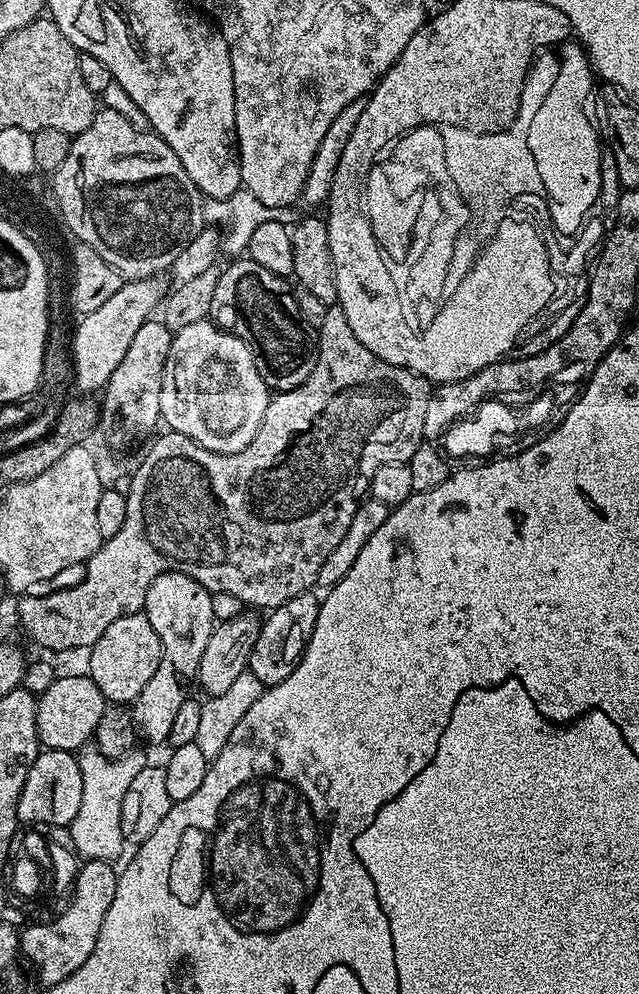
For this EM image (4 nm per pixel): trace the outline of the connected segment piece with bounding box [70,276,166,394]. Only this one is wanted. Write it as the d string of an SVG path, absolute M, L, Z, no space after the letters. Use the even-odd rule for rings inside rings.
M147 276L121 283L118 294L113 294L103 306L98 306L98 310L85 312L76 320L71 333L70 353L75 372L74 384L84 391L81 393L96 394L108 385L110 374L118 370L118 362L122 362L138 326L153 319L155 312L152 311L161 307L166 296L162 281L160 276Z

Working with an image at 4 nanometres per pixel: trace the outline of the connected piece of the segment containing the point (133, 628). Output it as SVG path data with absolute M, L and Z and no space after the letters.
M143 611L126 614L118 618L118 622L110 622L98 642L87 653L87 675L92 677L94 686L102 690L105 701L116 706L128 706L142 694L146 682L154 670L158 670L158 662L162 658L162 642L158 634L154 634L154 626L145 618Z

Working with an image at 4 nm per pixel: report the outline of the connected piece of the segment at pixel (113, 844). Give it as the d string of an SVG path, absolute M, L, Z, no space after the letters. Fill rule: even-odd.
M94 746L85 747L78 759L82 770L82 806L78 806L78 814L74 814L74 822L70 825L75 855L84 860L116 862L126 851L122 838L122 798L126 798L126 790L130 790L130 782L134 782L138 770L145 768L146 760L140 750L111 760Z

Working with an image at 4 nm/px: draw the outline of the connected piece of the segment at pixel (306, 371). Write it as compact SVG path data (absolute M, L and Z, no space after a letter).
M236 258L232 265L221 271L218 287L214 290L214 302L210 319L218 328L234 334L246 342L250 354L254 358L254 366L258 366L258 374L262 374L264 385L269 390L285 392L294 390L306 378L310 378L310 370L314 370L316 361L316 345L318 343L317 329L311 328L300 316L298 302L293 289L288 289L289 281L278 274L270 274L258 262L247 258Z

